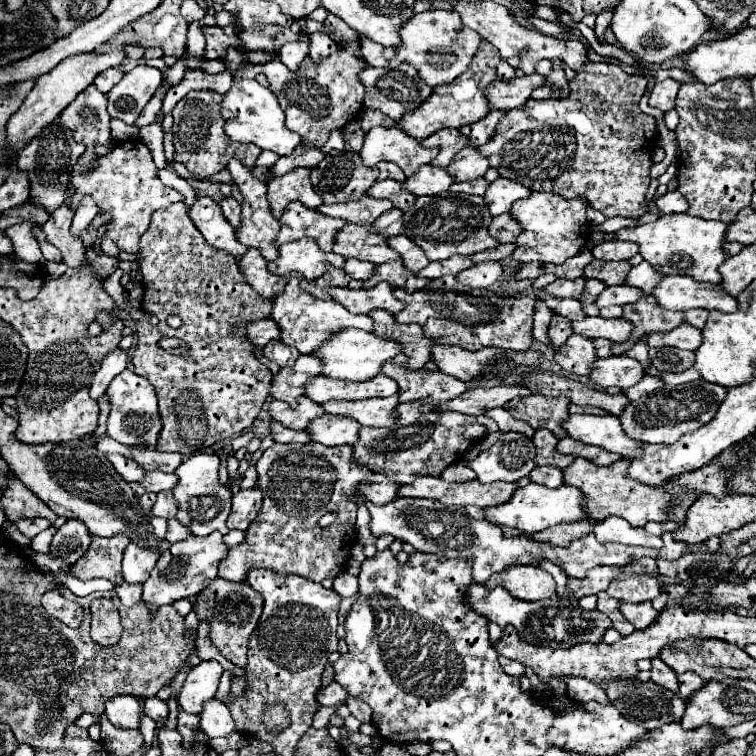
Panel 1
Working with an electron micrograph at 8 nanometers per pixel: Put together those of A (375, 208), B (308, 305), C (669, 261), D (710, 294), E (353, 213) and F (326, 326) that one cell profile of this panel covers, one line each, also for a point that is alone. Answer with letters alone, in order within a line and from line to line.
A E
B F
C
D

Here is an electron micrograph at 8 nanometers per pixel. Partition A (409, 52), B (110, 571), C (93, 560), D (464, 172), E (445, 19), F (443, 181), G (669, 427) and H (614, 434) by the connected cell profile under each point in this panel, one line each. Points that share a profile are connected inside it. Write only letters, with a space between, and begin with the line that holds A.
A E
B C
D
F
G
H

